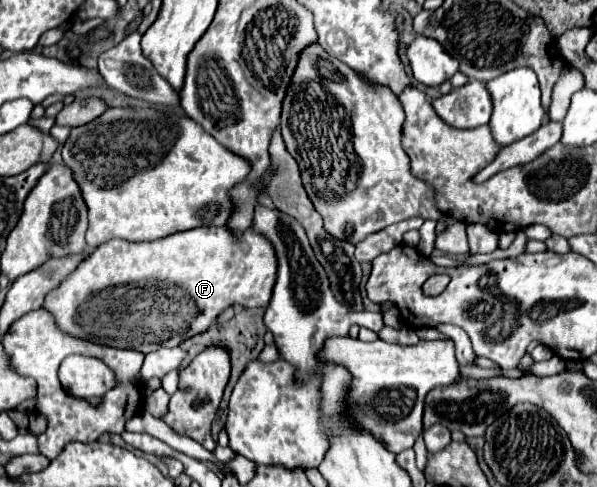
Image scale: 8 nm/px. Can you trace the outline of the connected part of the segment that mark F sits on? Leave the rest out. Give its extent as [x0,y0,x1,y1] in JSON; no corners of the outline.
[43,226,277,354]

